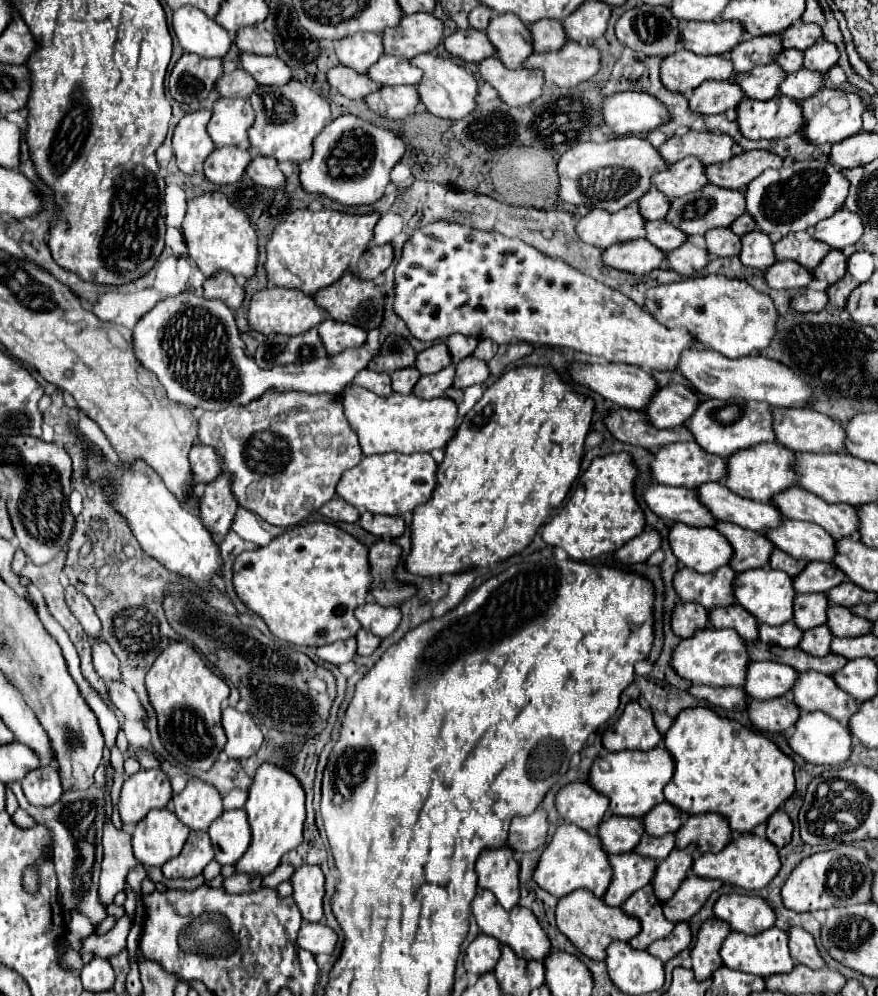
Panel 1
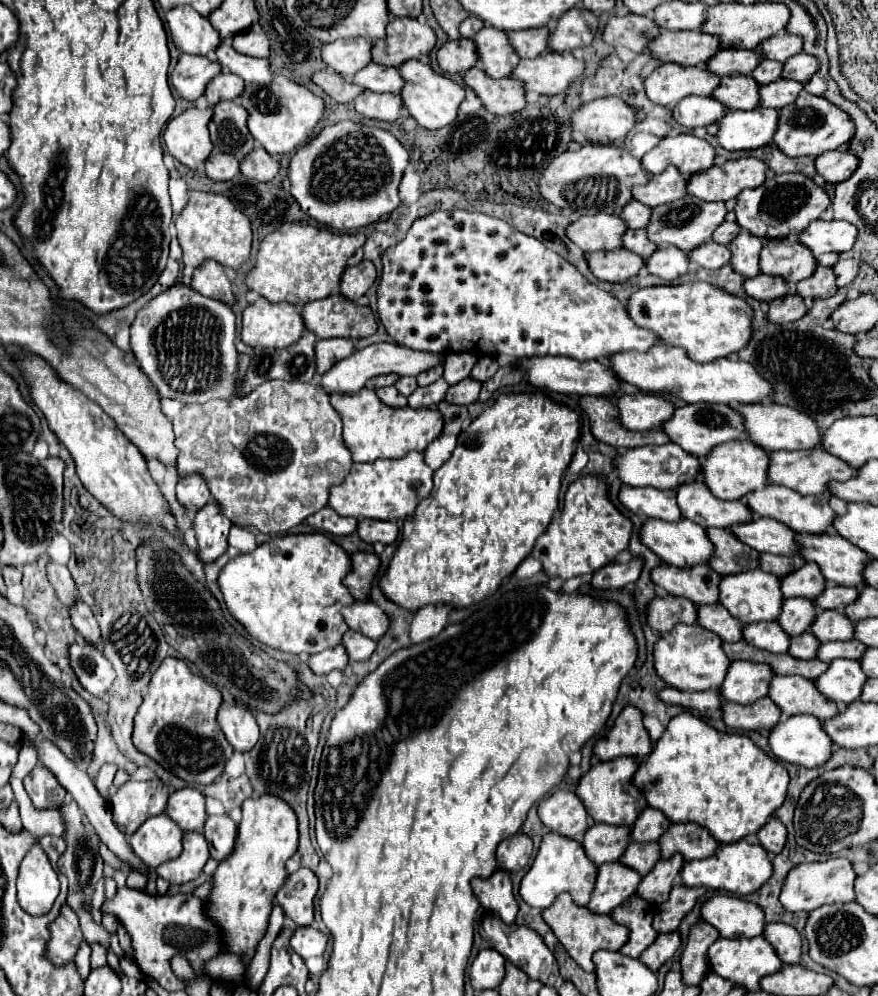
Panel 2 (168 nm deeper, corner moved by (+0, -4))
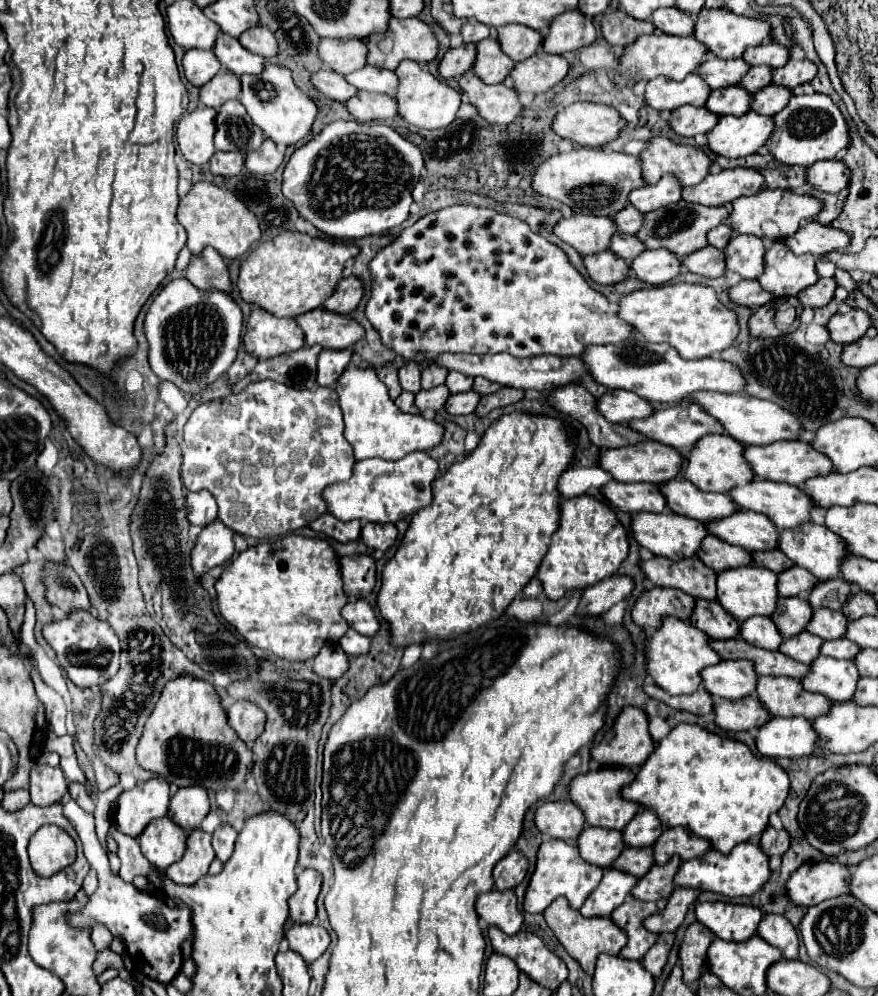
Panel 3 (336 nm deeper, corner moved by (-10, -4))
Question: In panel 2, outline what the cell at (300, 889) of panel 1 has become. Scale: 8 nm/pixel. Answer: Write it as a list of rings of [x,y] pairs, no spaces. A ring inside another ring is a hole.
[[[299,869],[287,877],[283,887],[277,891],[275,901],[283,907],[285,915],[297,925],[313,923],[313,901],[317,895],[317,877],[311,869]]]

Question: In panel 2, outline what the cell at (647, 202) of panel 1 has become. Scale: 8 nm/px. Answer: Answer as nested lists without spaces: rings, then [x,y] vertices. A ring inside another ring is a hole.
[[[633,199],[623,207],[621,219],[625,221],[627,227],[641,229],[641,227],[645,227],[645,223],[649,223],[649,215],[651,215],[651,207],[645,207],[643,203],[637,203]]]

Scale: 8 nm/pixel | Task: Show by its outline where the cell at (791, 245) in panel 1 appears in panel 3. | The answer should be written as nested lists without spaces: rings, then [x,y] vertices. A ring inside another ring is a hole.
[[[777,241],[765,259],[765,271],[757,279],[765,291],[775,297],[789,297],[803,291],[817,281],[815,257],[813,255],[795,255],[787,249],[785,243]]]

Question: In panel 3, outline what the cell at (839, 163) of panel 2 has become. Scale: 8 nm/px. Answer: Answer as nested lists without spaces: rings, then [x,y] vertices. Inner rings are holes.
[[[823,161],[807,169],[807,183],[823,193],[839,193],[849,185],[849,167],[843,161]]]

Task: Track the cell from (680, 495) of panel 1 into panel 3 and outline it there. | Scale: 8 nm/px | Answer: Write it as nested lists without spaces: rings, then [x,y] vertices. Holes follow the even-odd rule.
[[[609,481],[599,491],[609,503],[613,503],[617,509],[621,509],[625,513],[639,513],[639,511],[663,513],[663,511],[667,511],[665,497],[661,495],[659,487],[655,483]]]

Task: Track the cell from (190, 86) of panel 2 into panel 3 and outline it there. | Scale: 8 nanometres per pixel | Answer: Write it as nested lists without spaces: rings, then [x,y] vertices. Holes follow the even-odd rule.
[[[189,49],[183,57],[183,71],[185,77],[201,87],[205,85],[209,79],[213,79],[213,75],[219,71],[221,63],[215,59],[213,51],[203,51],[203,49]]]

